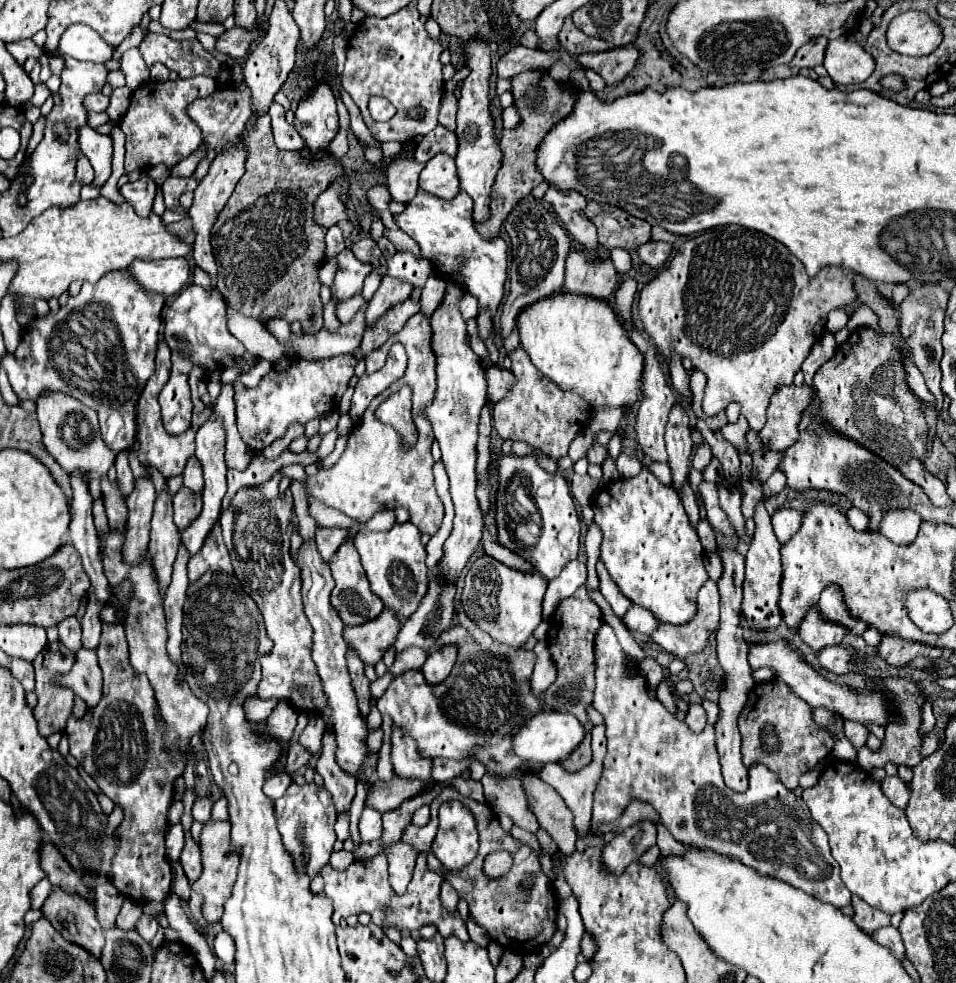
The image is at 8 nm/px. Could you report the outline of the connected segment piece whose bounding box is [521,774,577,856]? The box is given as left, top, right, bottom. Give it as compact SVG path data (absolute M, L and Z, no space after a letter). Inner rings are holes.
M523 774L521 780L539 826L555 840L561 854L573 854L577 830L573 824L573 814L565 806L563 798L549 784L539 780L537 774Z

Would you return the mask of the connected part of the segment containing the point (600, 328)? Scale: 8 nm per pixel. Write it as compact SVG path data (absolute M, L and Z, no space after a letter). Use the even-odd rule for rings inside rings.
M553 294L547 296L517 316L517 330L521 336L521 346L527 350L531 362L551 378L561 390L569 390L585 398L593 408L599 406L621 406L631 408L641 400L641 380L643 380L643 354L631 342L623 322L615 310L595 298L575 296L575 294Z

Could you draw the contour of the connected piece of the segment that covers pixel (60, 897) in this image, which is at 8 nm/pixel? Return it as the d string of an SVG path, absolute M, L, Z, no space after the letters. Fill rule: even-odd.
M53 888L53 894L45 900L41 912L63 938L83 946L95 958L101 958L105 936L97 922L95 908L87 900Z

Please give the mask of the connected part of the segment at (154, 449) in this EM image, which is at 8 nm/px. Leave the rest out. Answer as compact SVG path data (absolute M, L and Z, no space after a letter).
M159 362L155 374L149 378L149 382L138 400L136 422L139 452L137 452L137 458L141 464L147 462L147 464L155 466L165 478L173 478L183 472L185 462L195 454L195 432L201 426L201 422L205 422L209 418L209 414L213 412L213 404L211 402L209 404L193 404L193 418L191 418L189 430L185 430L183 434L177 434L177 436L169 436L162 426L161 409L158 402L159 392L167 384L167 380L169 380L169 364Z

